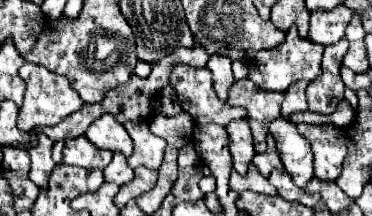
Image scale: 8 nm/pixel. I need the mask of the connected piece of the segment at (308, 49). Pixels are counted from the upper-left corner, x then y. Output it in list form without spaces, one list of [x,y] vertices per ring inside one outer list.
[[[292,26],[286,32],[286,40],[280,46],[270,48],[270,50],[262,50],[260,54],[256,54],[256,58],[250,62],[250,74],[248,74],[248,78],[256,86],[260,86],[262,90],[284,92],[292,82],[298,82],[298,80],[312,82],[312,80],[316,80],[322,74],[322,70],[320,70],[322,52],[324,52],[322,44],[310,42],[306,38],[300,38],[298,32],[296,32],[296,26]]]

